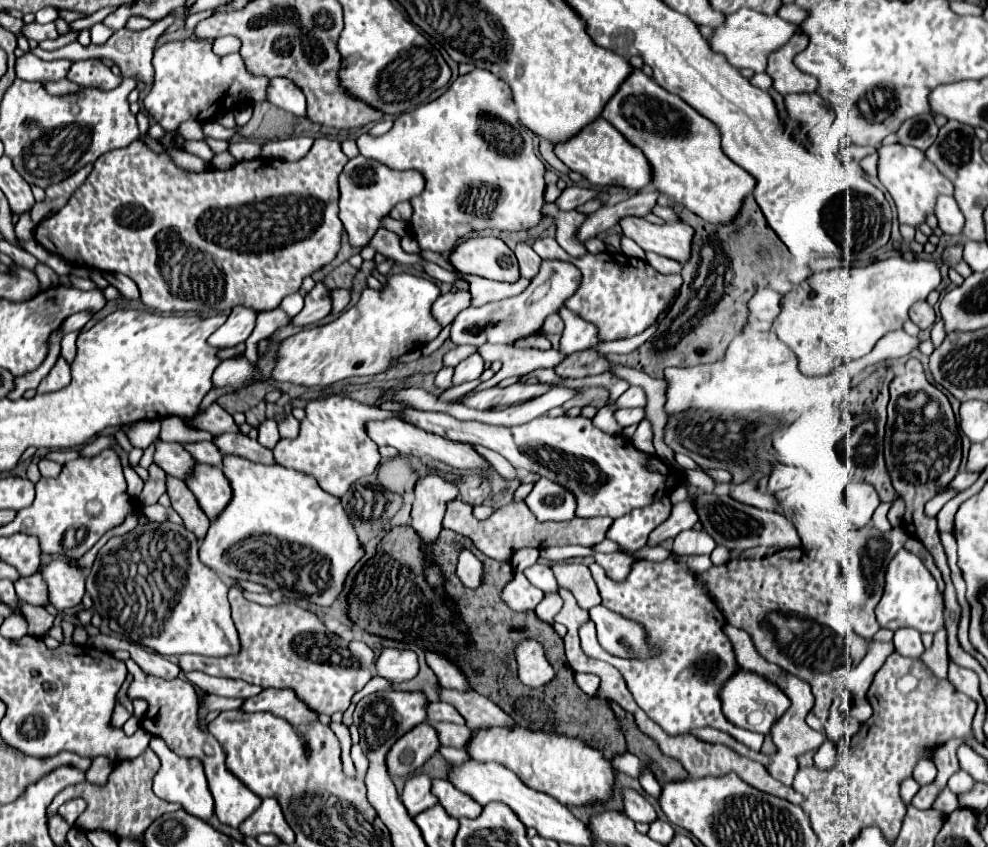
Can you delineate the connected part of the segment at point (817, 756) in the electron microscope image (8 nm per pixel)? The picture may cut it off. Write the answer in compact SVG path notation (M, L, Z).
M824 741L818 747L818 751L814 753L814 765L818 769L824 769L824 771L832 769L838 763L838 759L840 759L840 749L834 743L828 743L828 741Z

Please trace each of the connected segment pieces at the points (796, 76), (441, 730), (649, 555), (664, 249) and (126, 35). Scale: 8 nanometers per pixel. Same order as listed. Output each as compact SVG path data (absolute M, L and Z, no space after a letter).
M796 33L784 47L772 51L768 55L768 69L766 73L774 79L774 89L782 95L788 93L802 93L814 91L818 81L812 75L806 75L794 65L794 57L804 51L808 45L808 37L804 33Z
M432 723L438 731L440 743L446 747L456 747L456 749L466 749L474 731L466 725L452 725L452 723Z
M644 547L640 551L634 553L636 559L650 559L650 561L666 561L666 557L670 557L670 551L666 551L664 547Z
M626 217L620 221L622 233L634 239L644 251L686 263L690 259L694 229L686 223L654 225L642 217Z
M164 17L162 21L156 21L152 27L144 29L144 31L130 31L130 29L120 29L116 33L112 33L112 37L104 43L104 45L80 45L78 41L70 43L70 45L64 45L62 49L56 49L56 51L44 51L40 47L32 49L34 55L42 57L42 59L70 59L70 61L78 61L78 59L86 59L86 57L94 57L94 55L104 55L106 58L99 58L106 66L112 67L116 63L116 67L120 69L122 77L132 77L136 81L142 81L144 85L152 85L152 79L154 79L154 69L152 69L152 53L154 53L154 45L156 45L156 39L164 33L164 29L168 25L174 23L174 17Z

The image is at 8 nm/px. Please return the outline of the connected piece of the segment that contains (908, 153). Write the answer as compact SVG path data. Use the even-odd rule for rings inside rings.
M900 143L894 145L882 145L878 149L878 179L892 195L896 209L898 209L898 221L902 225L910 225L918 229L922 223L926 223L928 215L934 215L938 195L954 195L954 185L948 177L944 177L938 167L934 167L932 161L926 159L924 151L916 147L906 147Z

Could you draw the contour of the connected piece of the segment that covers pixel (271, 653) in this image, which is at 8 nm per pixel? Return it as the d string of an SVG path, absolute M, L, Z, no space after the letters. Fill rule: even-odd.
M234 587L228 593L228 601L232 605L232 619L242 641L242 651L232 659L180 655L178 661L182 671L204 671L214 677L244 679L258 687L290 687L308 703L308 707L314 707L314 711L324 715L346 711L350 697L372 679L376 667L374 651L362 641L346 641L334 633L332 659L332 633L314 613L294 603L264 607L246 601Z

